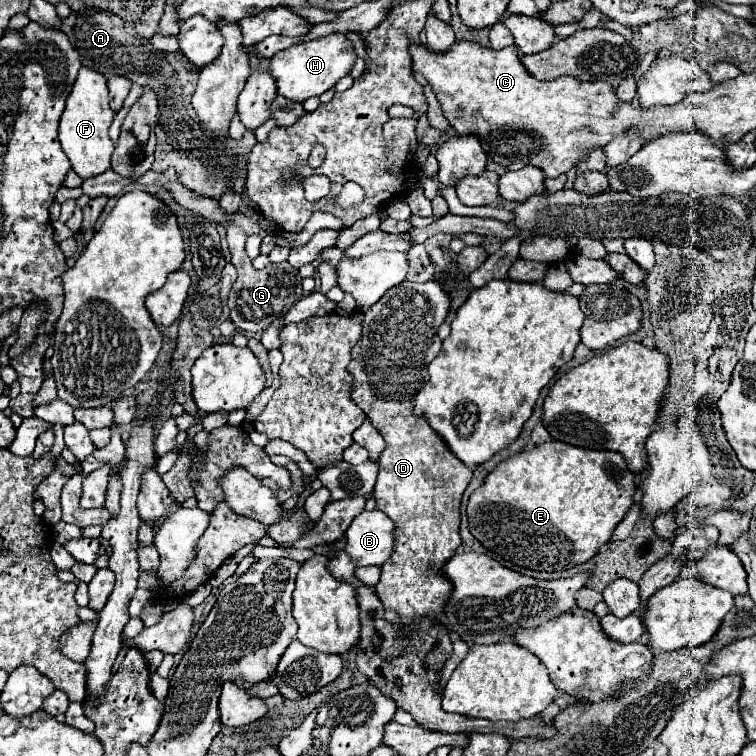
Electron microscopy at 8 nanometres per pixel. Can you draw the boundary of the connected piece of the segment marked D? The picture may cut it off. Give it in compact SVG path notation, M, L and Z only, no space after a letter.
M403 281L397 289L389 289L381 301L369 307L363 313L363 333L357 345L351 349L351 363L347 371L353 375L351 397L357 407L363 409L371 425L383 435L387 449L379 461L379 475L373 497L377 501L377 509L387 513L395 521L395 547L389 557L381 565L381 577L375 585L375 593L385 607L385 617L391 623L411 623L415 617L429 617L437 621L437 615L443 613L445 601L449 597L449 581L441 575L443 563L455 553L461 545L459 539L459 505L461 495L471 481L471 469L467 469L453 453L449 453L447 445L441 437L427 425L427 421L417 419L413 413L415 395L425 387L429 375L427 367L441 351L441 339L437 329L449 315L451 299L441 289L439 283L409 283Z

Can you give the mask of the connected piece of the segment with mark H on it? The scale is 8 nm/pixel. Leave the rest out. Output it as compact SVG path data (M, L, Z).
M333 33L309 43L299 43L293 45L281 53L275 53L271 57L271 65L269 65L269 73L277 83L277 95L291 99L295 103L303 103L309 97L319 97L321 93L325 93L327 89L335 87L335 83L349 75L351 67L355 63L355 49L349 43L349 39L341 33Z

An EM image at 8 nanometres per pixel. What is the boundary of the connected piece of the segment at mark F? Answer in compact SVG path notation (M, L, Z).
M81 67L79 77L71 89L71 95L67 97L67 105L59 123L61 147L71 161L71 169L81 179L101 175L111 167L113 141L109 139L107 131L113 123L113 117L115 113L109 107L109 99L107 99L107 79L87 67Z

